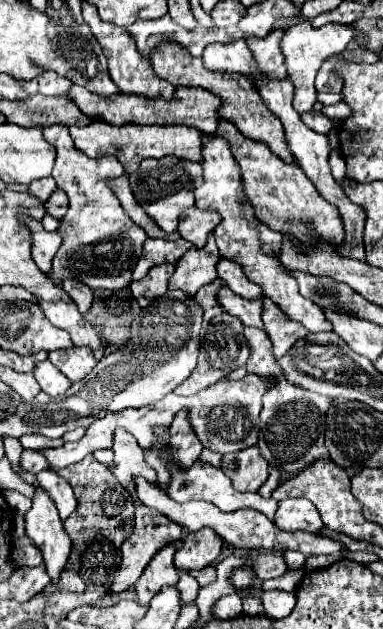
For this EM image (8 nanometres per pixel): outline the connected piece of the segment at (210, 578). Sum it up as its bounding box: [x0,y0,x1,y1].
[190,566,216,586]

